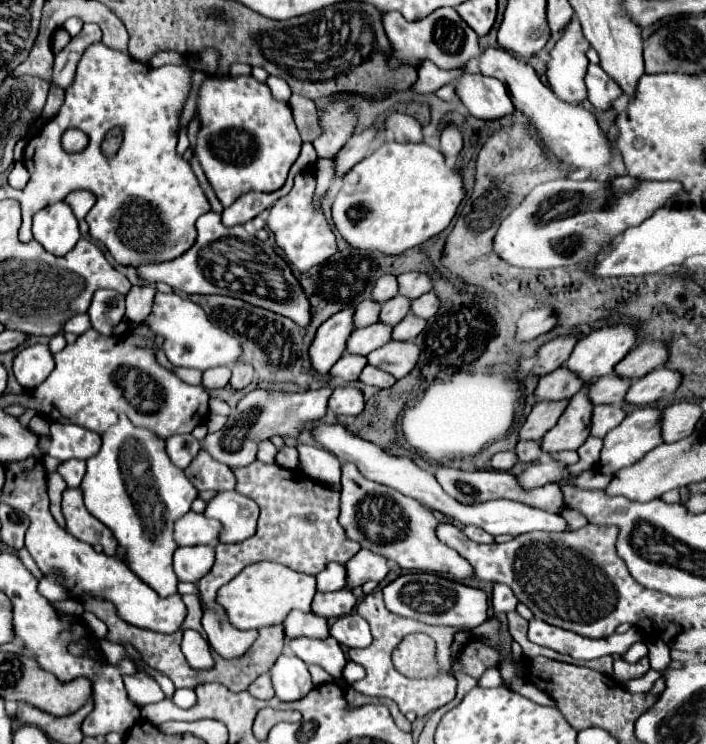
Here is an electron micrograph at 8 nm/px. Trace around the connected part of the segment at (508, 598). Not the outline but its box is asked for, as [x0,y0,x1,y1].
[493,583,517,615]

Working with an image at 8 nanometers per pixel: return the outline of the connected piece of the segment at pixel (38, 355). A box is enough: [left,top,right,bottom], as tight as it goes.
[13,345,53,391]

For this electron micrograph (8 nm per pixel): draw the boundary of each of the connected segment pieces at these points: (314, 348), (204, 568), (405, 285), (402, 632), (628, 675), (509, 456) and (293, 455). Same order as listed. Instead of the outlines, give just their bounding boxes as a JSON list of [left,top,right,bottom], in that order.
[[309,309,353,375],[173,547,215,583],[397,271,431,299],[349,591,461,719],[613,657,649,683],[489,451,517,471],[275,447,299,469]]

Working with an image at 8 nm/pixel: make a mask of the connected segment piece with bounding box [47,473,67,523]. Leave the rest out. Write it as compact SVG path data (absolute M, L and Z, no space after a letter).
M51 473L49 475L49 481L47 481L47 487L49 487L49 499L51 499L51 513L55 517L55 521L65 521L63 519L63 513L61 513L61 495L63 491L67 489L65 481L61 479L61 475L57 473Z

